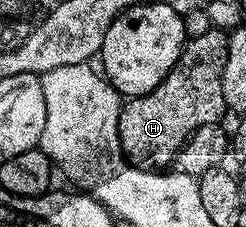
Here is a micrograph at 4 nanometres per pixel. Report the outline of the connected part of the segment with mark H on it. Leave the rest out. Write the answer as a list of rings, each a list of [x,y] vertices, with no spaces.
[[[213,29],[209,33],[201,33],[201,37],[190,37],[184,42],[183,51],[177,57],[173,69],[153,89],[144,95],[128,98],[119,109],[119,140],[123,156],[135,167],[146,171],[167,169],[178,160],[179,150],[187,138],[201,125],[219,123],[225,115],[225,97],[221,97],[221,69],[225,69],[225,53],[227,52],[228,32]]]

